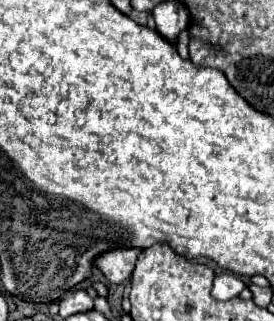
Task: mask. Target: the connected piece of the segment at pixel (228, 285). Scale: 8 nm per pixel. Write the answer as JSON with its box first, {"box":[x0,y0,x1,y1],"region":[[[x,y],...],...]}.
{"box":[211,272,245,300],"region":[[[223,272],[223,274],[217,274],[217,276],[215,276],[211,294],[213,294],[217,300],[231,300],[231,298],[239,296],[239,292],[241,292],[243,288],[245,288],[245,282],[243,282],[239,276],[229,274],[229,272]]]}

